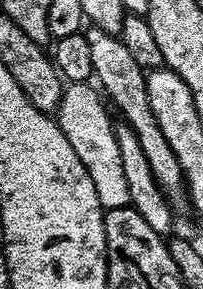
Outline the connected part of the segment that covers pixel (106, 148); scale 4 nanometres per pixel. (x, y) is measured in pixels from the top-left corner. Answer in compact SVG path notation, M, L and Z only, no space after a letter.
M70 82L63 88L61 103L55 112L58 126L76 152L86 173L93 180L98 202L103 209L116 209L130 204L129 187L126 186L125 171L122 170L121 149L117 144L114 122L103 105L104 98L90 82Z

